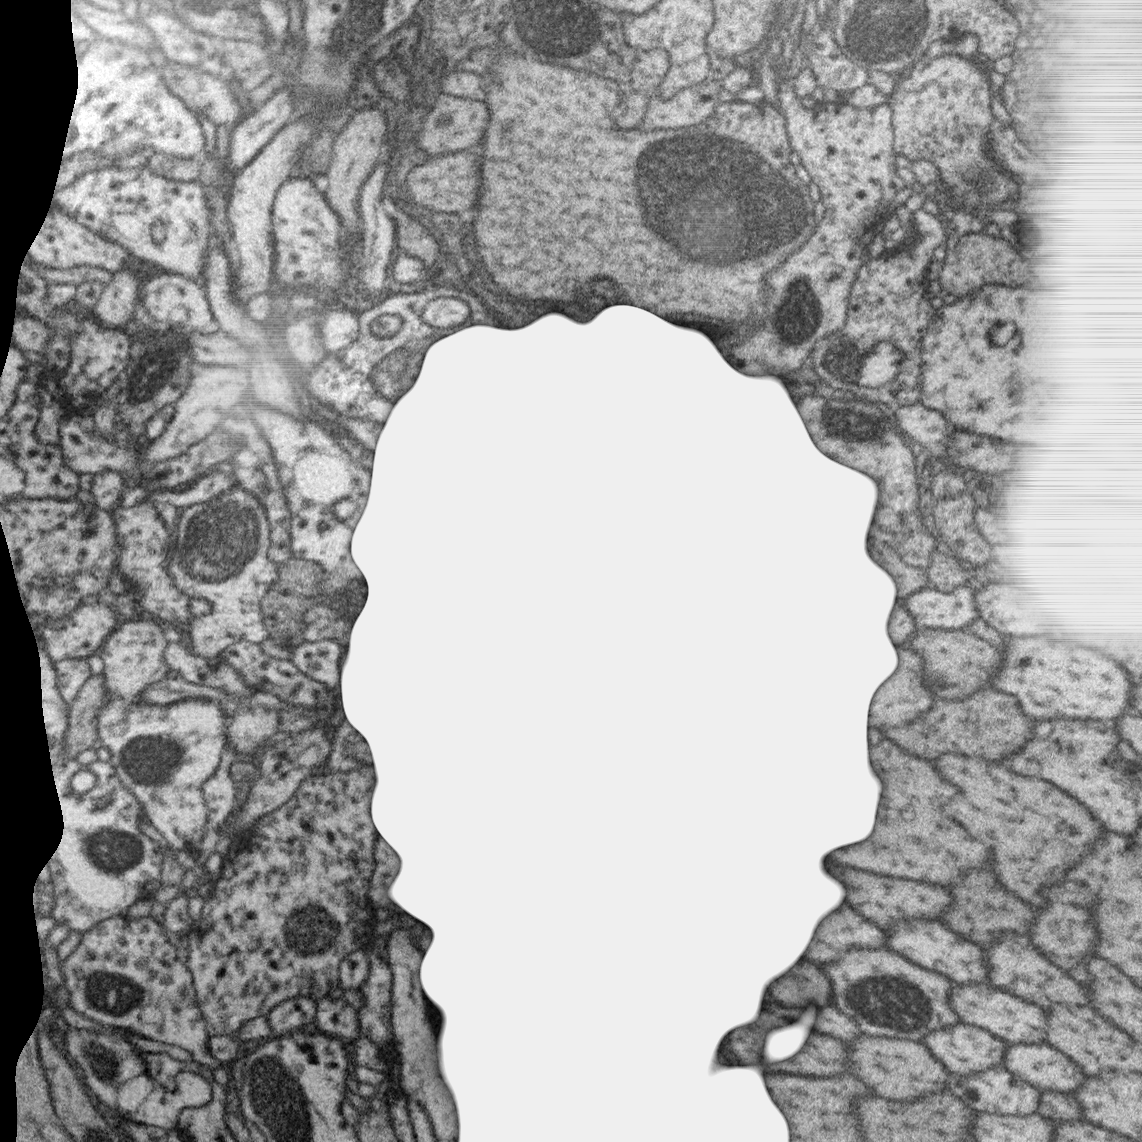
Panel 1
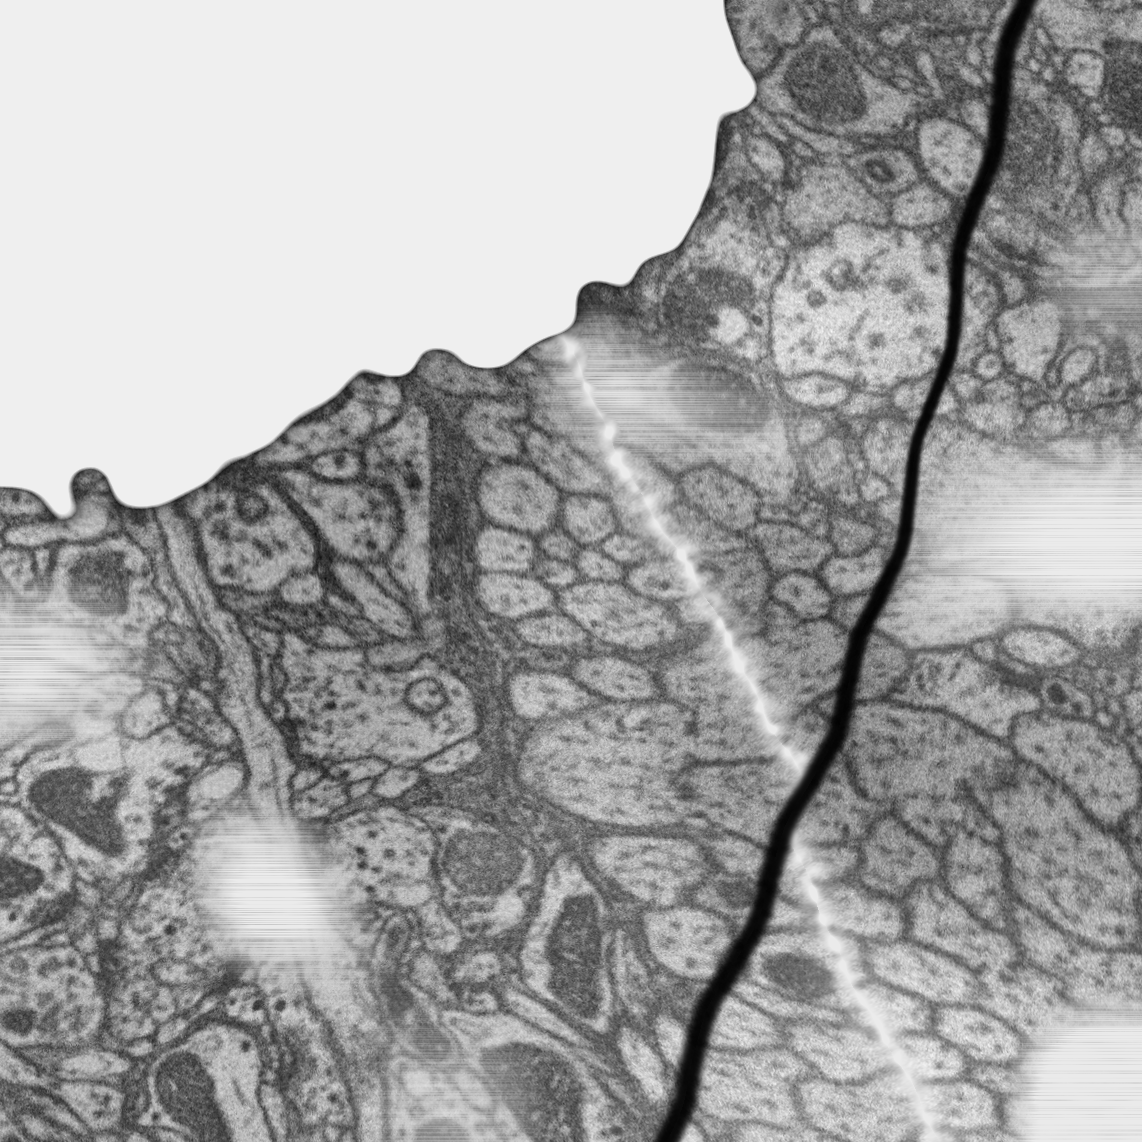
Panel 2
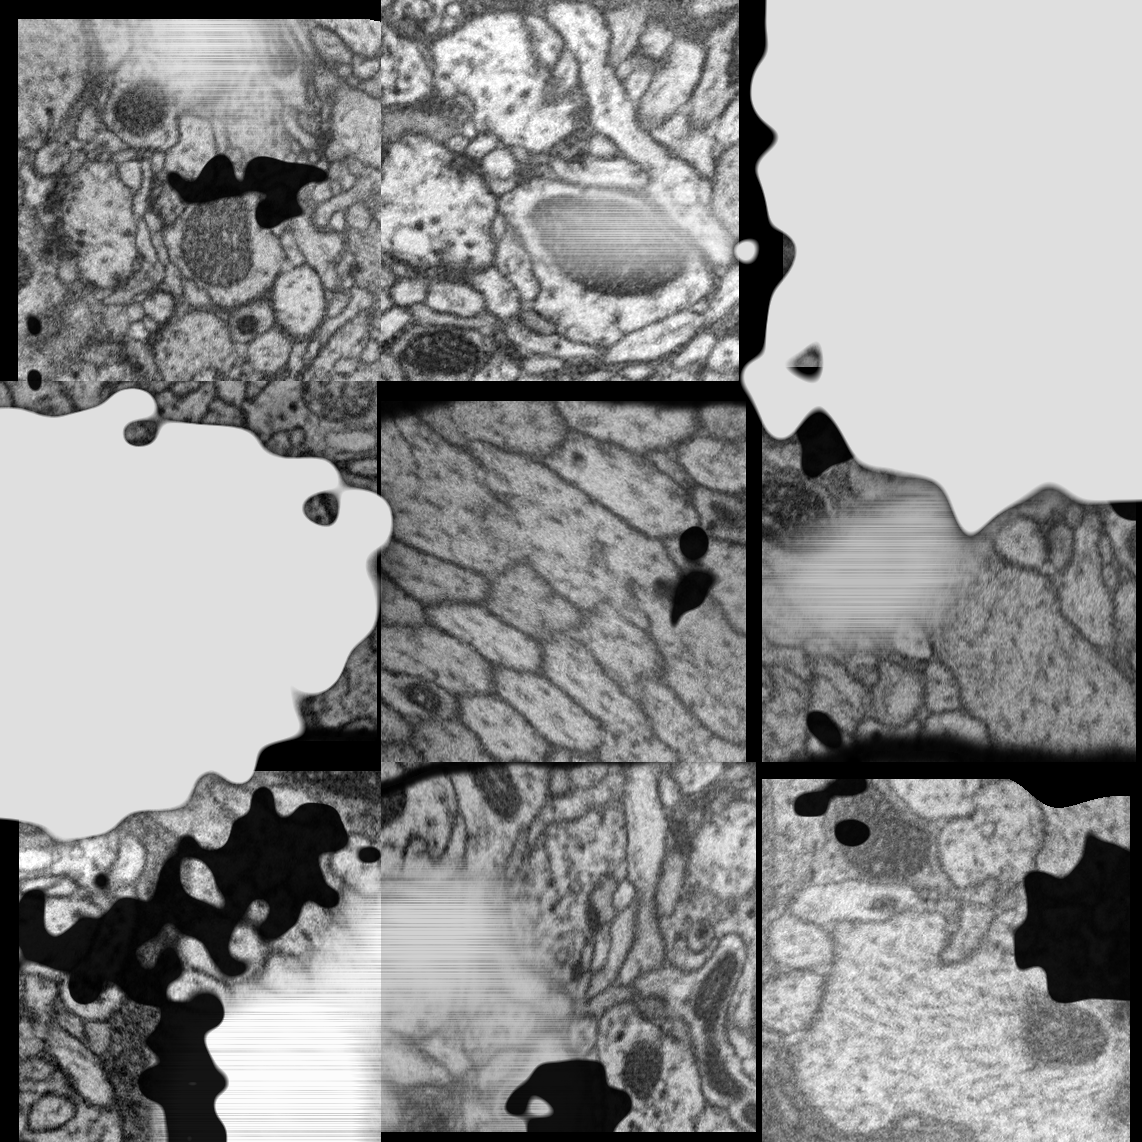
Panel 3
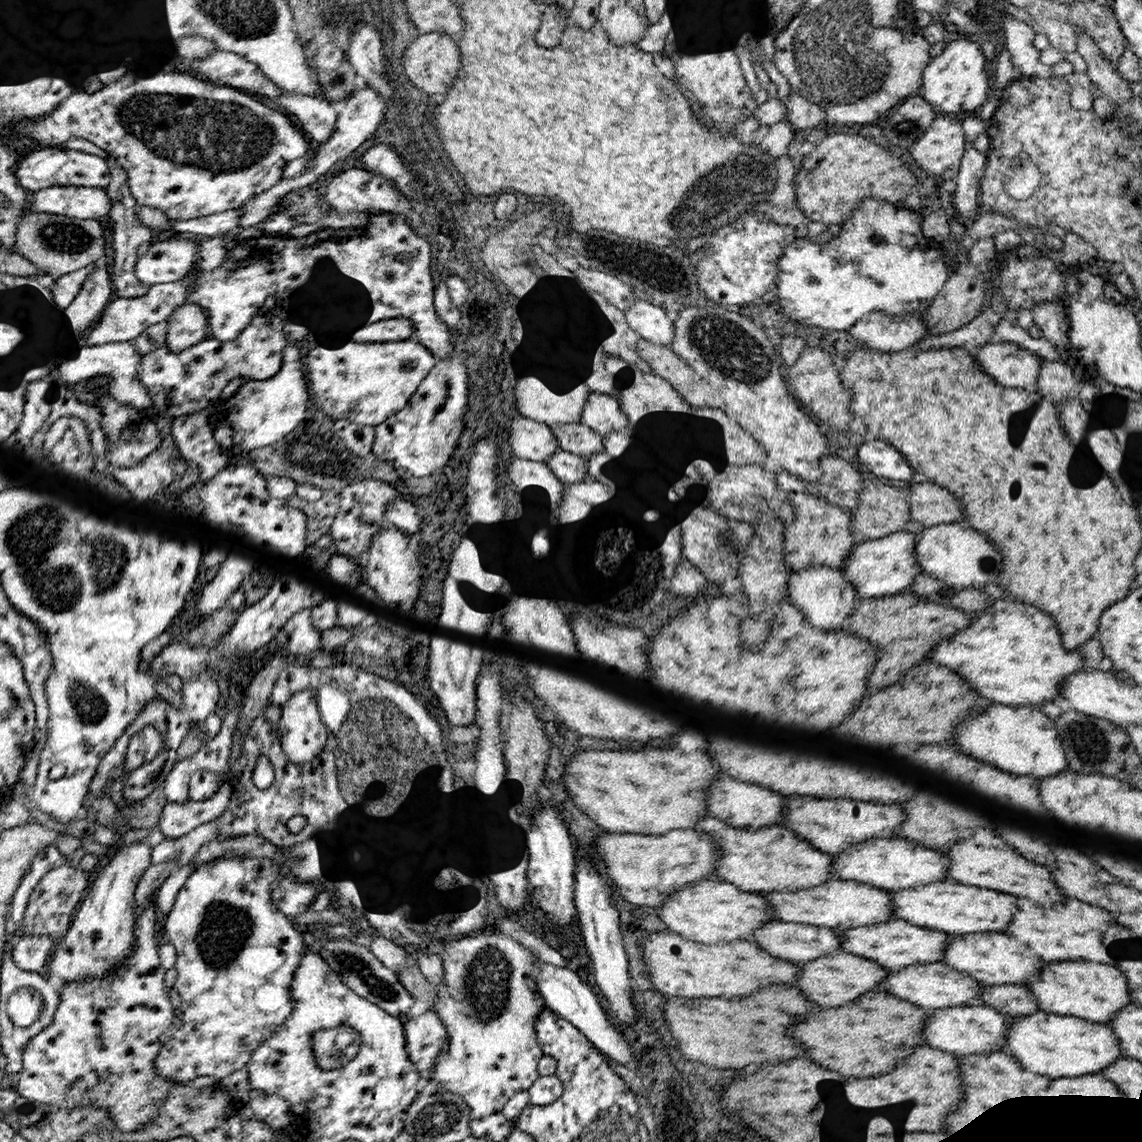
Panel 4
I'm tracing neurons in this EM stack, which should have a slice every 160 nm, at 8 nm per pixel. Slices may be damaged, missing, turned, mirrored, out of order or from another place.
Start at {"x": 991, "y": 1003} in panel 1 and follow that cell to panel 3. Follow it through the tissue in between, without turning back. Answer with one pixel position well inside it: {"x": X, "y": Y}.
{"x": 548, "y": 708}

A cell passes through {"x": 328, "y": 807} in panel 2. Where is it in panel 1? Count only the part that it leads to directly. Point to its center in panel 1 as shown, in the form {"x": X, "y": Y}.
{"x": 293, "y": 895}

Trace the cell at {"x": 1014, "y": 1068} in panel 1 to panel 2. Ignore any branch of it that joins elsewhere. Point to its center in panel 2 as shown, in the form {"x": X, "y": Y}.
{"x": 983, "y": 1039}

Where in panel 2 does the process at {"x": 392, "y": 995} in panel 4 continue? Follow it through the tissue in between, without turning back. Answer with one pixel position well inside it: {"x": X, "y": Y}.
{"x": 413, "y": 1015}

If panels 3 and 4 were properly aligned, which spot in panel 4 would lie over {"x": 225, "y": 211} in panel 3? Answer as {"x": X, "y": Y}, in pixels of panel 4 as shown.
{"x": 836, "y": 27}

